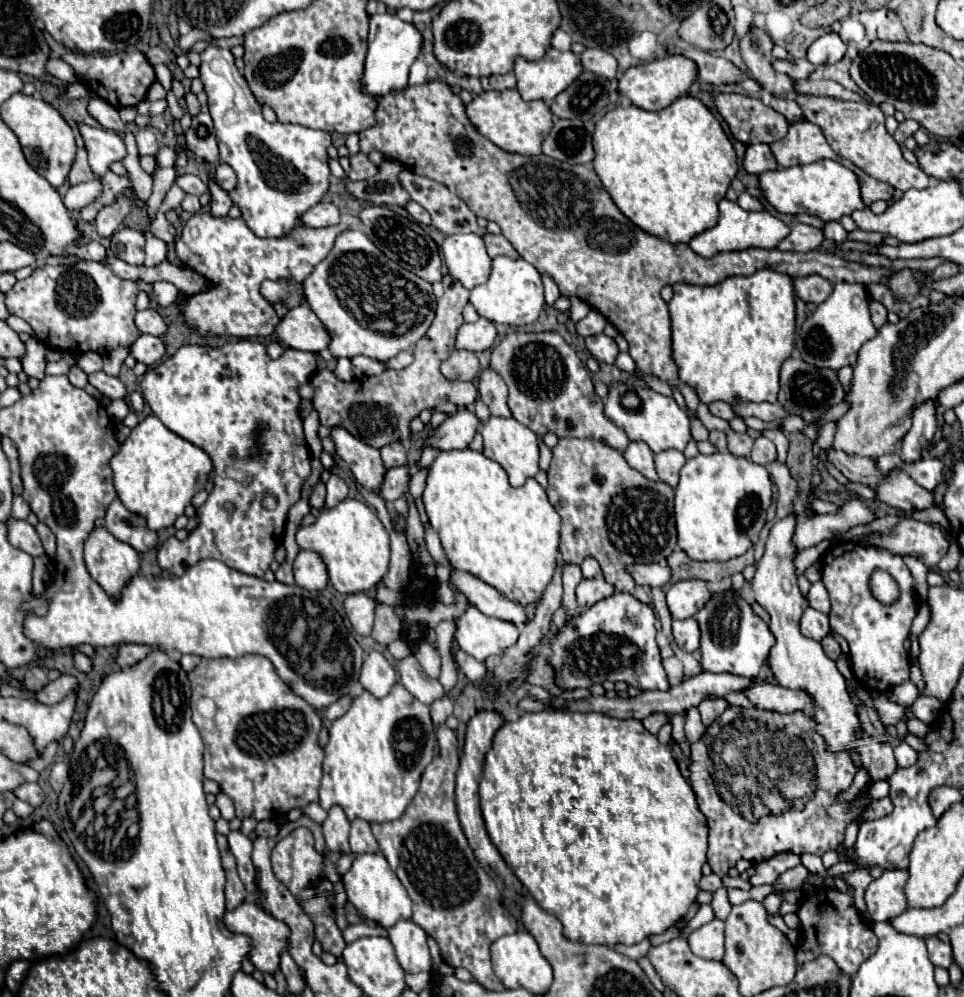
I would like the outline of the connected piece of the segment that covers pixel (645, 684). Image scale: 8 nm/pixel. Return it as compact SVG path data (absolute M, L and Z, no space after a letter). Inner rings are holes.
M616 591L610 597L582 611L576 619L570 619L564 633L558 633L552 641L552 663L558 669L558 685L562 687L590 687L604 681L624 681L640 691L668 691L666 671L660 661L656 645L656 613L650 605L634 599L628 593Z

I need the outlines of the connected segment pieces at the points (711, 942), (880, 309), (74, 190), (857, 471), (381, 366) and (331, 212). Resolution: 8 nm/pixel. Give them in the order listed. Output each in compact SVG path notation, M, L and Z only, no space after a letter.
M712 919L710 923L698 927L688 937L692 953L704 959L722 961L724 957L724 921Z
M870 301L870 313L872 313L872 323L874 323L874 327L876 329L880 329L888 319L888 311L886 311L886 307L882 305L882 303L878 303L878 301Z
M88 181L88 183L72 185L64 197L64 205L68 211L80 211L88 203L92 203L100 195L100 191L102 191L100 181Z
M834 447L826 449L828 461L850 481L854 483L864 483L868 487L876 487L876 483L882 479L882 475L878 473L878 469L874 467L874 461L868 457L856 457L856 455L848 455L844 451L838 451Z
M354 357L354 359L352 359L352 365L354 365L354 369L356 369L356 377L380 375L380 373L384 373L384 371L388 369L386 363L376 361L376 359L370 359L370 357Z
M322 199L318 205L314 205L312 209L308 209L300 217L300 221L306 227L328 227L328 225L340 223L340 211L338 211L338 207L332 201Z

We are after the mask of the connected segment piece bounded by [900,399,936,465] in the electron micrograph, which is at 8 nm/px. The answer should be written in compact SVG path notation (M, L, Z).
M934 399L916 405L916 409L912 413L912 427L904 435L904 441L900 445L900 453L902 453L902 459L906 465L922 459L926 455L926 445L936 433L934 413L936 413Z

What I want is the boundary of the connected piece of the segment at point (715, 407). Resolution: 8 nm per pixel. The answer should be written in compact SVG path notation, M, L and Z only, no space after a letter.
M712 401L712 403L708 405L708 409L710 409L712 415L716 415L716 417L720 417L720 419L726 419L726 421L730 421L732 417L736 417L736 415L732 413L730 405L724 403L724 401Z

